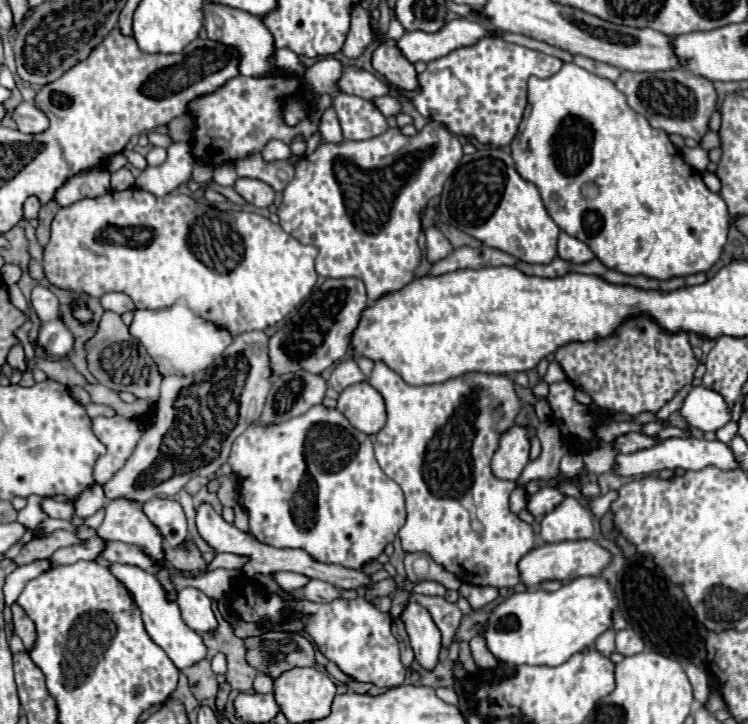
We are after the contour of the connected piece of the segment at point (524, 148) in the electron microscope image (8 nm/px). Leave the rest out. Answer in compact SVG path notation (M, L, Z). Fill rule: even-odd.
M564 63L564 67L548 79L530 77L530 81L528 81L528 107L524 111L524 119L520 123L518 135L514 137L510 147L512 147L512 157L516 161L516 171L520 173L522 179L534 183L540 189L542 201L544 201L550 217L554 219L554 223L562 231L566 231L568 235L580 239L582 243L588 243L588 247L592 247L592 253L596 255L596 259L600 259L608 269L616 269L616 271L626 273L626 275L644 275L644 277L666 281L672 277L686 277L686 275L708 271L720 259L724 243L726 243L728 227L730 227L728 207L726 207L724 199L718 193L712 193L704 185L702 175L682 159L680 151L672 145L670 137L664 131L650 127L650 123L648 123L648 119L644 119L644 115L638 115L628 107L624 95L616 89L616 85L612 81L598 77L598 75L578 67L574 63ZM586 185L596 187L594 197L584 195Z

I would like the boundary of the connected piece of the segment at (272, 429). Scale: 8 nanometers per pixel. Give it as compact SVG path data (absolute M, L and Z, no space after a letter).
M316 405L284 423L268 427L252 423L232 443L228 465L240 479L238 501L248 511L250 533L260 543L278 549L304 549L320 563L360 569L364 563L374 561L404 525L404 495L400 487L380 469L370 437L356 431L338 409Z

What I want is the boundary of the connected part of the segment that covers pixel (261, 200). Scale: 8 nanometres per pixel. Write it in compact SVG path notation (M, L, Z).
M238 179L234 183L234 189L244 197L246 203L254 207L268 207L274 201L272 187L258 179Z

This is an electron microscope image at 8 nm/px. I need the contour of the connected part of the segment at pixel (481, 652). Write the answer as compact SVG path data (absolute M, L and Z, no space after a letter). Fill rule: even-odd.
M483 627L469 643L471 655L476 666L483 670L492 669L498 663L497 659L487 649L486 642L482 634L485 629L486 627Z

